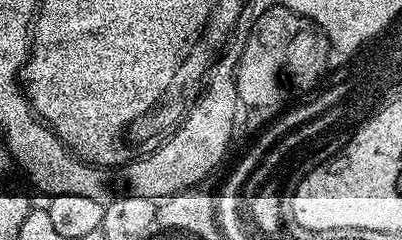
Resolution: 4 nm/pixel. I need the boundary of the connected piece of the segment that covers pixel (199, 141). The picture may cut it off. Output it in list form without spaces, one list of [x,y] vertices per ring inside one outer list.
[[[199,95],[172,135],[163,140],[155,152],[129,165],[129,191],[139,196],[156,197],[185,192],[188,188],[201,185],[202,178],[225,158],[226,147],[234,136],[234,119],[238,116],[240,104],[233,95],[230,96],[217,100],[214,96]]]

